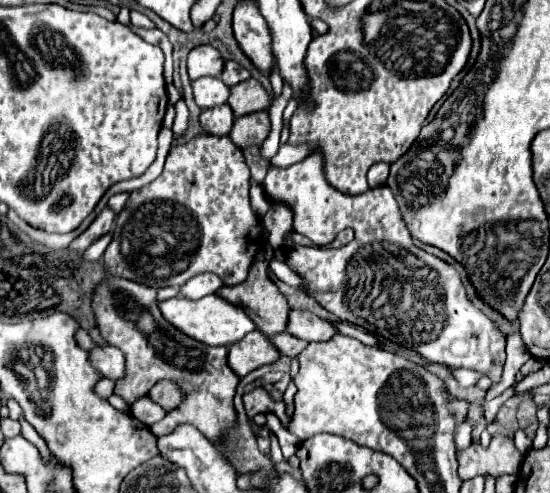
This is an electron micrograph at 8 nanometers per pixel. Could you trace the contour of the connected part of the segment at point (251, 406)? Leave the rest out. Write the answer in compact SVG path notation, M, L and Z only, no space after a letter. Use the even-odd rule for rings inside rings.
M256 388L252 392L246 392L244 394L244 406L246 406L246 414L250 418L258 412L274 412L282 420L282 424L288 426L288 416L284 414L284 410L286 410L284 402L282 400L280 402L272 400L264 388Z

